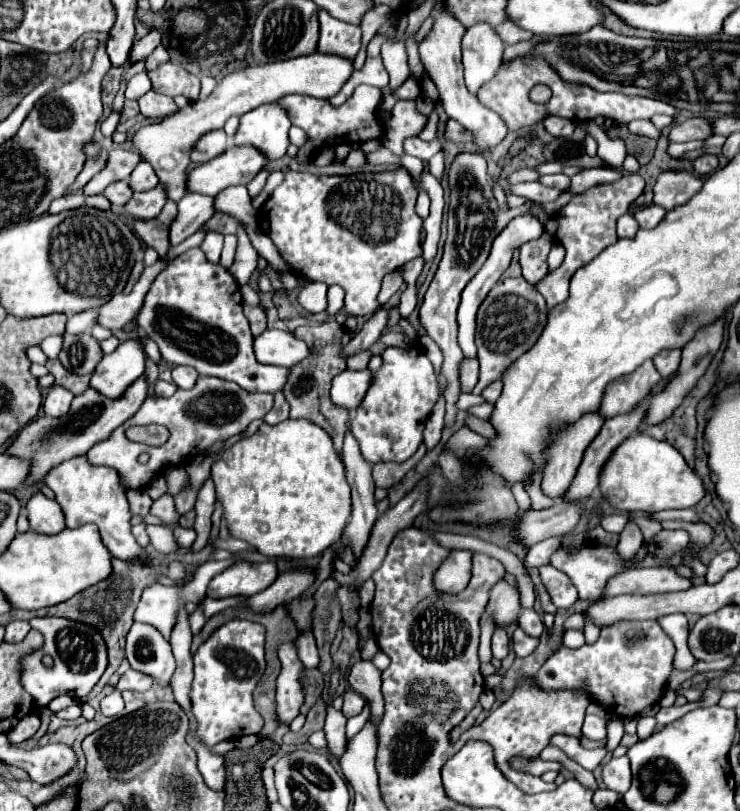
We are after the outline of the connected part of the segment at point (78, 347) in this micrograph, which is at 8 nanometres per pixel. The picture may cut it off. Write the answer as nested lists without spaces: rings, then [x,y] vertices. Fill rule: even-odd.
[[[88,333],[64,335],[64,347],[58,359],[70,373],[90,375],[98,361],[102,359],[102,349],[100,343]]]

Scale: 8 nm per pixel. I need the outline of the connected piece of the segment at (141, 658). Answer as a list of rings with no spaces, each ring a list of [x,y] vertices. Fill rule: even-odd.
[[[134,623],[126,637],[126,659],[130,667],[156,679],[158,685],[168,687],[176,669],[170,643],[150,625]]]

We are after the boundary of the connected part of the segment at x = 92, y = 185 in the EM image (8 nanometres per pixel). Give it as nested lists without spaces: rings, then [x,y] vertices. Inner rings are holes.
[[[120,147],[120,149],[110,151],[106,167],[88,181],[88,185],[84,187],[84,193],[96,195],[96,193],[102,193],[110,183],[120,181],[120,179],[128,179],[132,169],[140,161],[144,161],[144,157],[138,151],[132,151],[128,147]]]

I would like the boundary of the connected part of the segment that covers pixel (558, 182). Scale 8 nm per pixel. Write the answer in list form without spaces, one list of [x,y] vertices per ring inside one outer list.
[[[558,173],[558,175],[542,175],[538,181],[542,185],[546,185],[546,187],[556,187],[560,191],[566,191],[568,189],[568,177],[562,175],[562,173]]]

